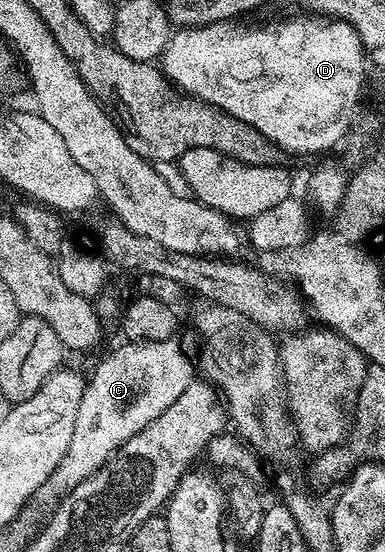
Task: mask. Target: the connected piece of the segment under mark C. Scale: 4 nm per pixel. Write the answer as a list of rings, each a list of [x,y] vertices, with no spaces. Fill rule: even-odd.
[[[174,338],[151,342],[123,341],[116,351],[109,352],[96,365],[95,372],[92,373],[91,379],[89,375],[83,388],[81,406],[77,409],[77,422],[73,425],[73,441],[69,441],[65,457],[61,457],[57,469],[49,480],[49,487],[56,491],[56,496],[66,495],[81,481],[88,479],[98,467],[107,462],[107,458],[121,444],[129,441],[129,437],[141,433],[141,429],[145,429],[149,421],[157,421],[157,417],[161,417],[161,413],[165,413],[165,409],[169,409],[169,405],[173,405],[173,401],[177,401],[177,397],[181,397],[181,393],[185,393],[185,389],[192,386],[193,379],[190,377],[191,367],[193,371],[192,360],[191,363],[187,360],[175,342]]]

